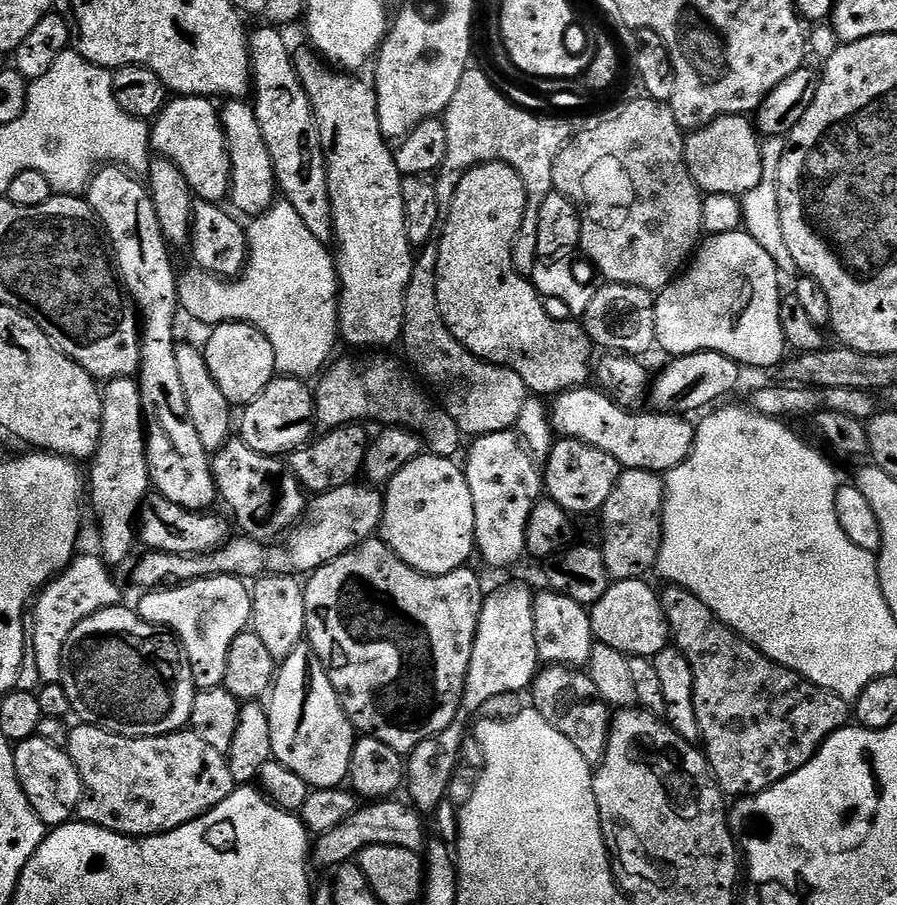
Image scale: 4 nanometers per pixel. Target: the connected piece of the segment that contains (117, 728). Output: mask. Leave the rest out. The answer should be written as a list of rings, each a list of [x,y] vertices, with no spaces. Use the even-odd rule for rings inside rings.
[[[119,606],[104,608],[79,622],[66,638],[62,683],[70,694],[77,721],[93,724],[123,736],[161,736],[189,727],[197,686],[188,657],[175,632],[146,622],[139,611]]]

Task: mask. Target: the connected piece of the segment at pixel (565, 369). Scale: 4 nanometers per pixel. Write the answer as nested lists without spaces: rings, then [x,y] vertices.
[[[495,160],[464,173],[438,236],[436,304],[450,334],[470,354],[514,370],[529,393],[552,398],[589,383],[594,345],[583,323],[551,316],[544,297],[516,267],[514,245],[527,209],[526,186],[509,164]]]

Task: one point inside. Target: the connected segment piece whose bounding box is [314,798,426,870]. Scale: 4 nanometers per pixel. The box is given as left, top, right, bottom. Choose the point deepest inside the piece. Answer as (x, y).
(388, 822)

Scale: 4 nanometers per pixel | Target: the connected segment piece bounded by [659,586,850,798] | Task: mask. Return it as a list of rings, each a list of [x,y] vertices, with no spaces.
[[[668,586],[665,589],[665,592],[661,591],[659,593],[660,605],[668,619],[668,630],[674,637],[674,646],[683,654],[686,662],[690,662],[690,670],[694,670],[694,714],[698,714],[699,743],[702,745],[704,758],[708,761],[709,768],[712,769],[712,777],[716,779],[716,784],[720,787],[721,792],[732,798],[757,796],[759,792],[765,792],[770,786],[782,782],[790,774],[794,774],[799,768],[806,766],[806,762],[810,762],[810,758],[823,746],[826,738],[830,738],[839,728],[843,728],[849,723],[849,701],[814,682],[810,682],[806,678],[802,678],[802,674],[798,674],[794,670],[766,658],[766,654],[759,652],[756,647],[750,642],[746,642],[730,626],[726,626],[720,621],[710,610],[710,606],[706,606],[706,602],[699,600],[690,590],[675,586]]]

